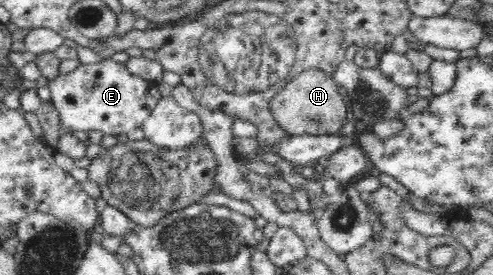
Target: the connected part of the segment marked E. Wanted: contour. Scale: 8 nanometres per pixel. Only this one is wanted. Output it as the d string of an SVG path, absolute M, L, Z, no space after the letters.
M112 58L95 64L78 64L70 73L57 73L48 81L51 101L59 112L60 126L67 131L99 130L118 136L142 128L156 104L162 99L156 82L131 74L126 63Z

